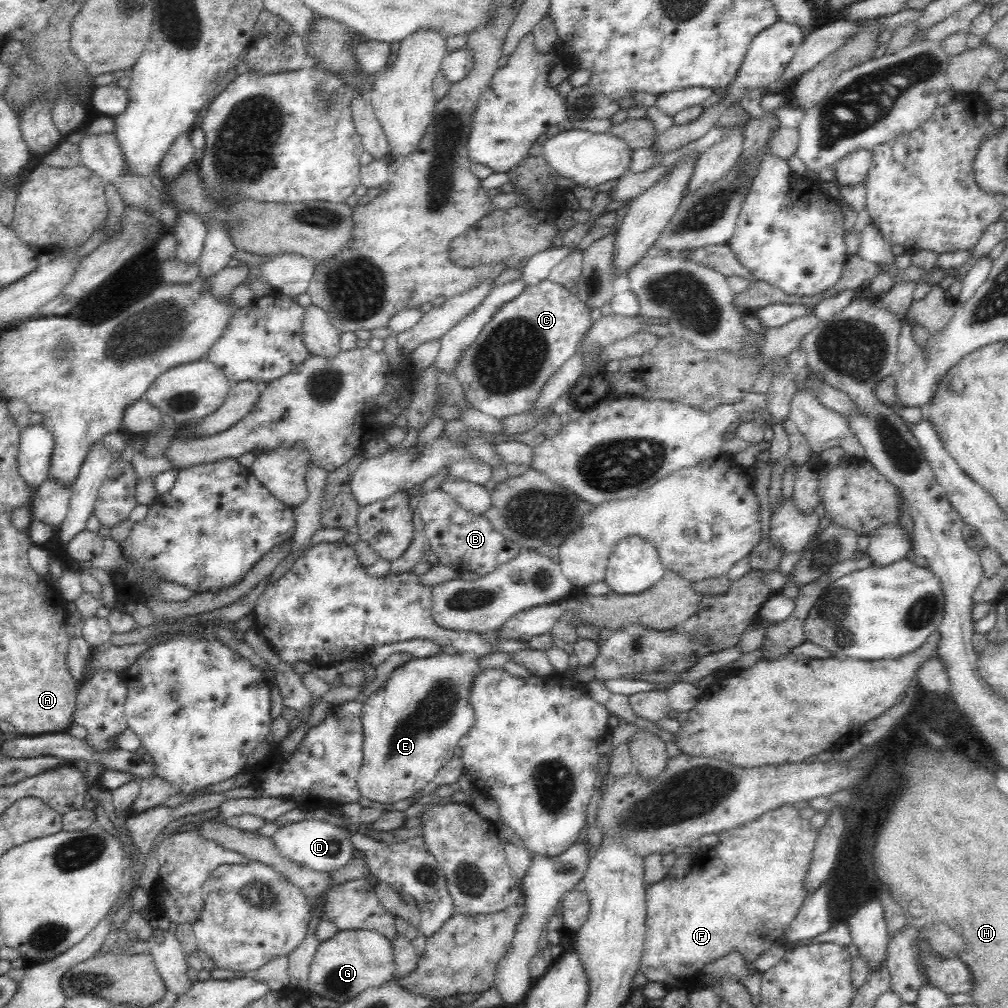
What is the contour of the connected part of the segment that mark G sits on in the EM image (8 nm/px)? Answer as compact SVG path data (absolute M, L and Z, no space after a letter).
M364 929L338 931L318 945L309 966L308 990L343 1003L356 998L363 990L394 981L395 966L392 943L381 932Z

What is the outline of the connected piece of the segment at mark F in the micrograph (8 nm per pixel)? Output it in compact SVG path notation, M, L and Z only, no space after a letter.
M794 804L778 806L752 822L720 830L716 834L717 844L694 856L691 872L684 873L684 878L665 876L660 882L650 883L647 888L646 932L639 972L648 981L660 983L668 991L693 989L702 984L702 967L730 952L738 952L746 964L753 964L774 945L786 944L788 925L810 895L804 886L804 879L812 862L819 830L811 827L808 818L801 817Z

